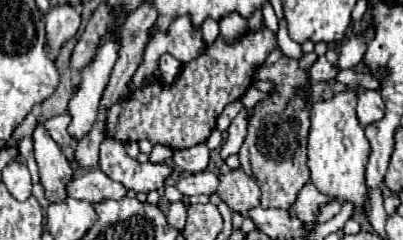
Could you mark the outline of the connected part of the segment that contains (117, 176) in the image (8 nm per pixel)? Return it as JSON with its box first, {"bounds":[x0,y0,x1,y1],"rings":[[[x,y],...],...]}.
{"bounds":[100,140,172,192],"rings":[[[102,140],[100,146],[100,168],[112,180],[124,184],[134,192],[152,192],[162,190],[164,180],[172,174],[170,166],[164,164],[140,164],[136,158],[130,158],[124,150],[122,142],[116,140]]]}

